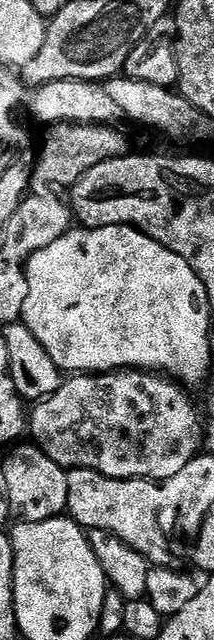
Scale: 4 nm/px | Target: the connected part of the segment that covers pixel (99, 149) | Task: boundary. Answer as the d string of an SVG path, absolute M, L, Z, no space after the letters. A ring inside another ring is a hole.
M56 124L51 127L48 139L44 142L44 151L40 154L40 159L36 162L36 170L31 171L30 182L36 188L56 188L52 186L65 186L71 188L76 181L87 172L94 168L94 164L102 164L111 158L118 158L129 149L128 142L112 126L73 126L71 124Z

